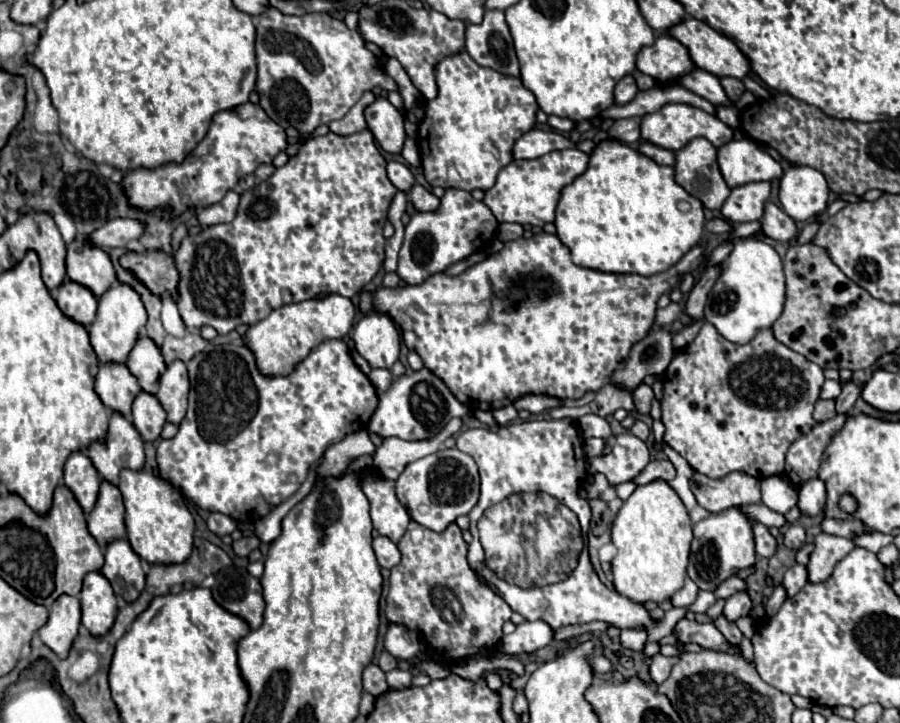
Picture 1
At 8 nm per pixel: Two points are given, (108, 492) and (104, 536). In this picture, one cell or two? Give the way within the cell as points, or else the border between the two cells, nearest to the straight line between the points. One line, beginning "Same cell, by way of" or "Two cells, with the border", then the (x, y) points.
Same cell, by way of (116, 529)

